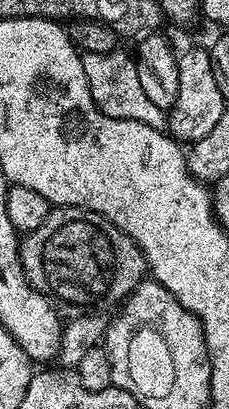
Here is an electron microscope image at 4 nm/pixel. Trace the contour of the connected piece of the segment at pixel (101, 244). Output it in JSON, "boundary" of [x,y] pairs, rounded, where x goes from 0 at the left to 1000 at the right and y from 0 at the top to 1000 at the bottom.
{"boundary":[[[306,504],[227,506],[214,526],[96,579],[83,628],[100,643],[109,680],[166,714],[245,736],[258,731],[262,746],[332,743],[345,751],[332,756],[345,758],[450,758],[432,753],[485,751],[498,756],[533,746],[651,665],[642,633],[624,626],[603,592],[563,582],[563,572],[546,572],[524,557],[493,553],[493,543],[428,528],[419,518]]]}

